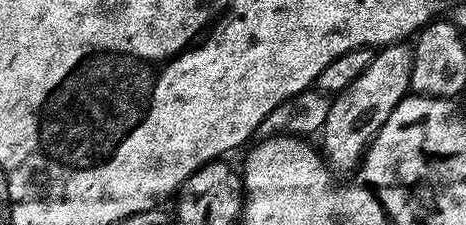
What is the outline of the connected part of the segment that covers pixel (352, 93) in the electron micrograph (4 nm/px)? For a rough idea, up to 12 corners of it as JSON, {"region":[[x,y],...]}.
{"region":[[413,49],[374,51],[332,97],[320,130],[334,173],[365,159],[391,110],[410,95]]}

